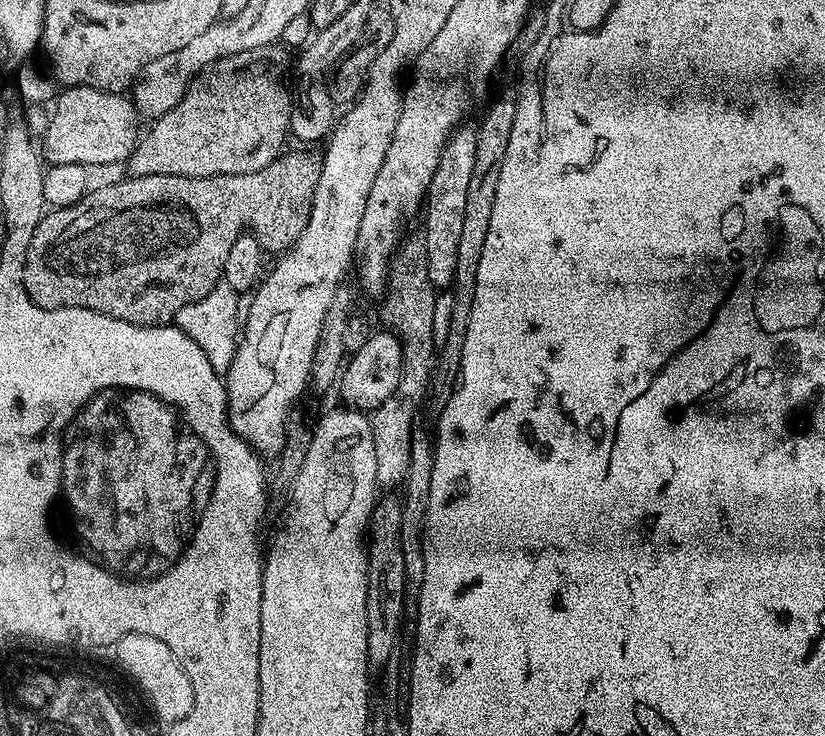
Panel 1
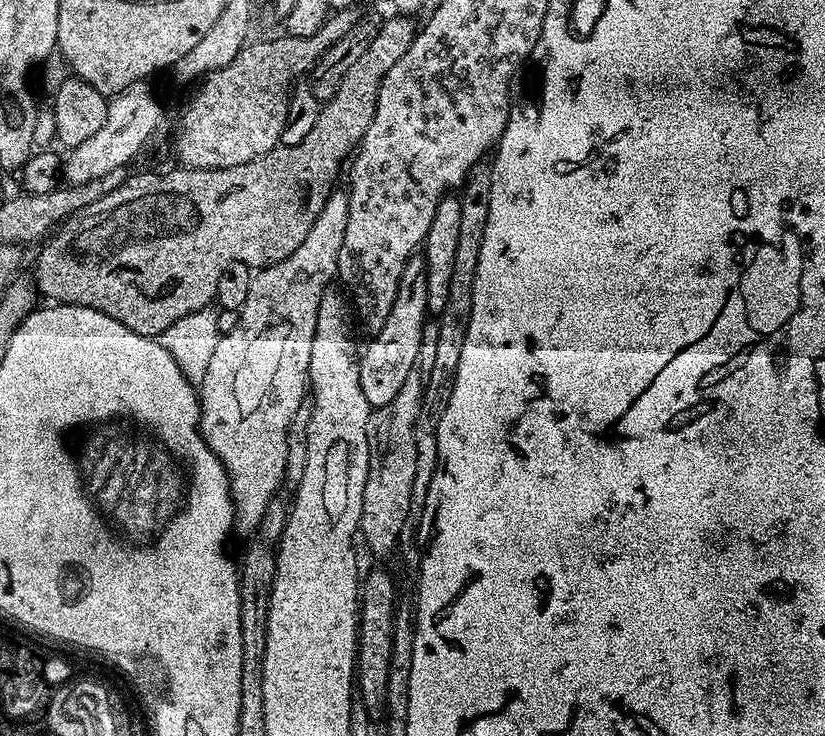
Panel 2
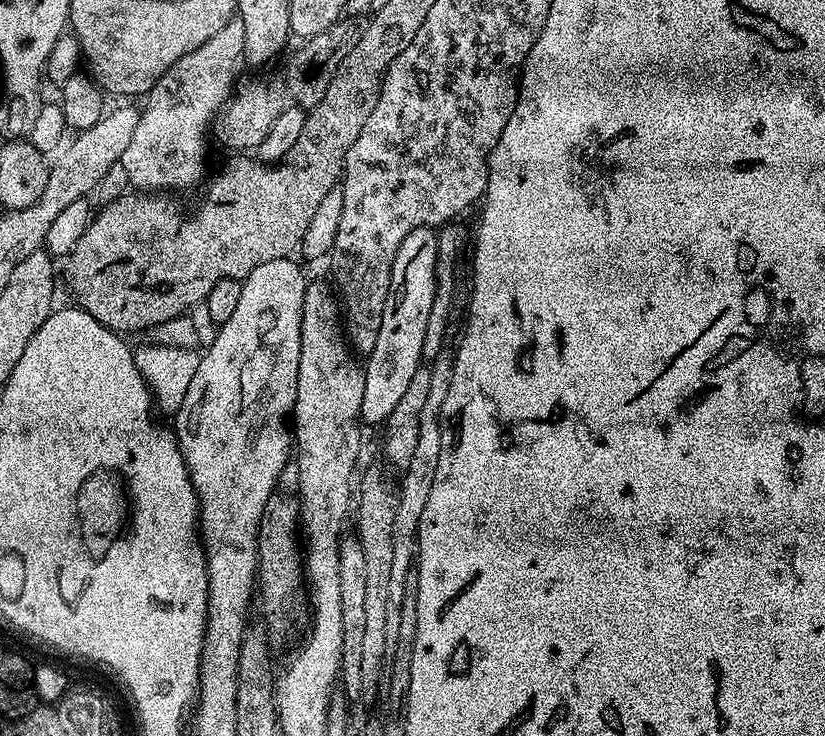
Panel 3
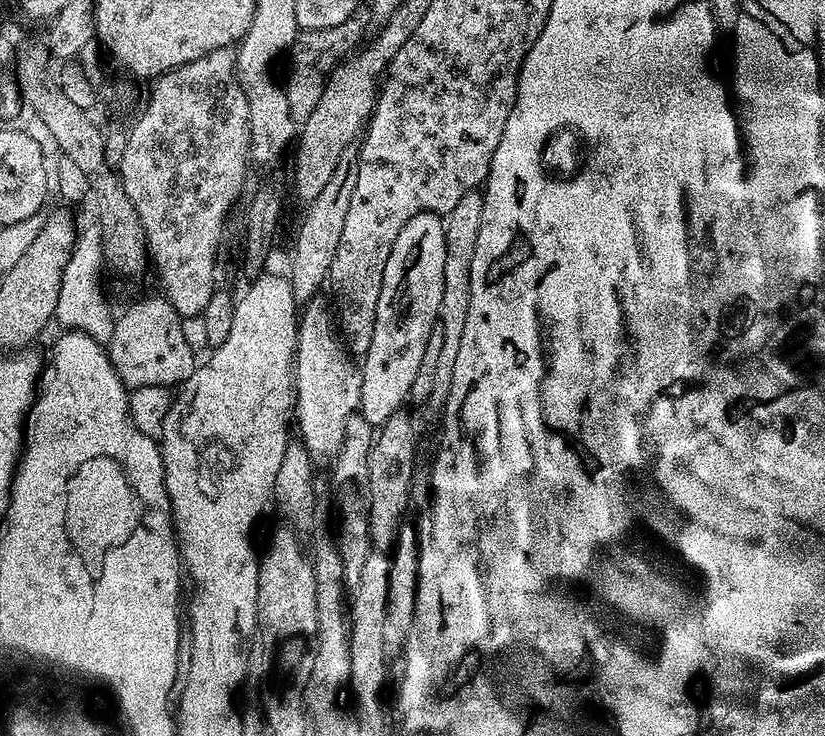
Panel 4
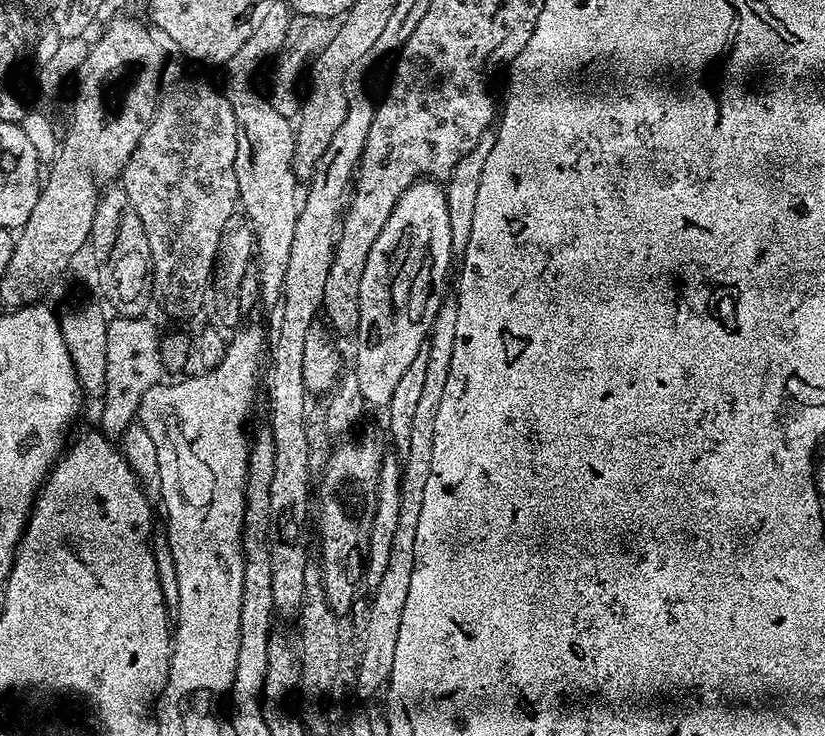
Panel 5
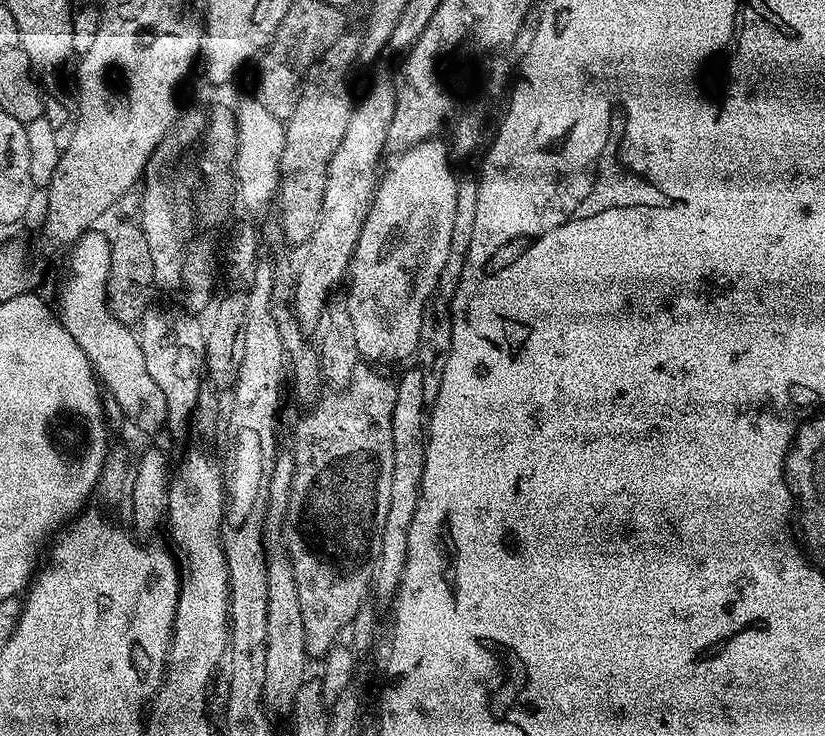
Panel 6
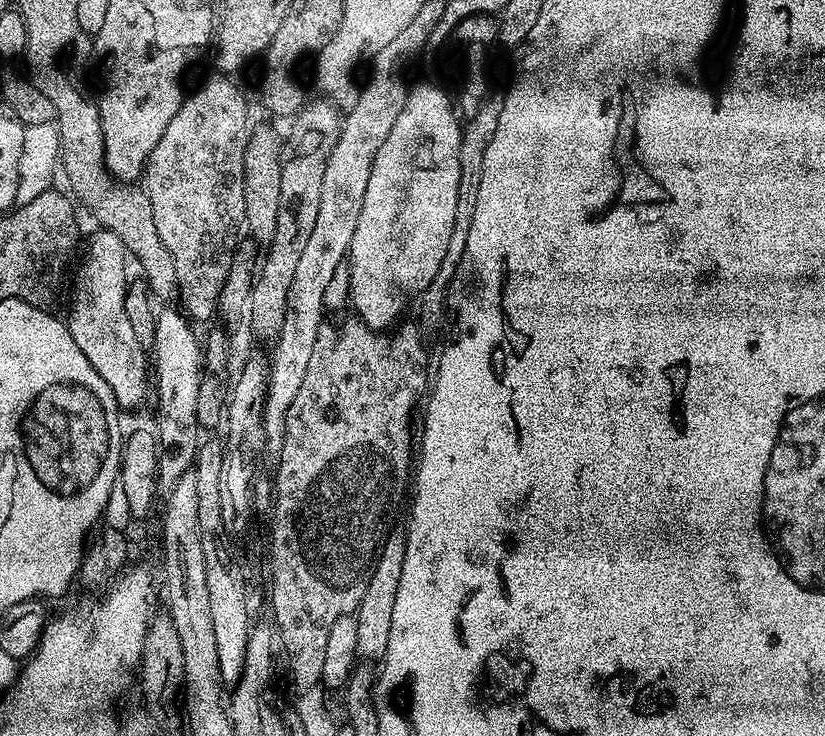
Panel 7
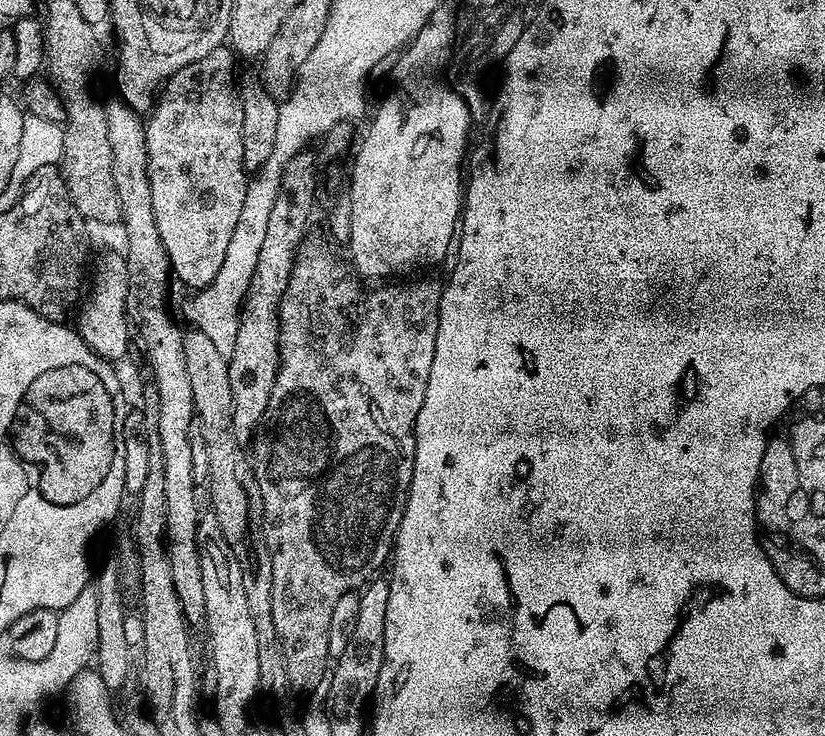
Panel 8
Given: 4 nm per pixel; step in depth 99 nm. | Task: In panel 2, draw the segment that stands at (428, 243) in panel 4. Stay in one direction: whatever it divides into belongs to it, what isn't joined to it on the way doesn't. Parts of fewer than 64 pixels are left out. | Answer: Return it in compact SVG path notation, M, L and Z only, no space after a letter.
M413 254L402 270L402 278L398 286L398 294L394 298L394 306L390 310L390 318L386 318L386 326L378 330L369 340L368 349L363 349L360 356L360 381L362 394L366 394L366 402L373 408L386 406L398 390L402 390L402 382L413 375L419 358L419 344L422 342L423 324L429 315L426 302L426 278L424 277L423 255Z

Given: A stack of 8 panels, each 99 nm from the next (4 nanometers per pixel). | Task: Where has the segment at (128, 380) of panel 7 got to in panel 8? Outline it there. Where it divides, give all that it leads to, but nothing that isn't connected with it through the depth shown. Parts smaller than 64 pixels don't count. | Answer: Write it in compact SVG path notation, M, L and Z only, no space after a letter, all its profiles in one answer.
M108 252L96 264L96 273L91 273L92 289L87 289L86 299L83 301L80 312L78 331L86 346L90 346L100 356L109 362L123 361L128 352L128 332L130 336L130 321L126 294L128 293L128 267L121 253Z

